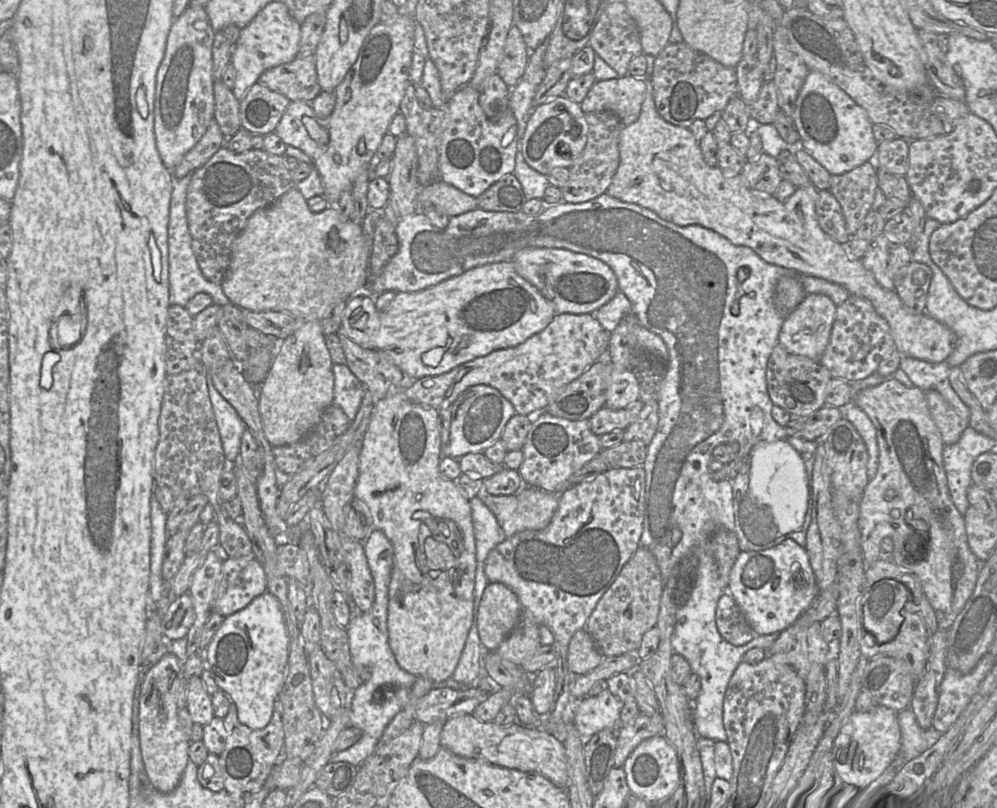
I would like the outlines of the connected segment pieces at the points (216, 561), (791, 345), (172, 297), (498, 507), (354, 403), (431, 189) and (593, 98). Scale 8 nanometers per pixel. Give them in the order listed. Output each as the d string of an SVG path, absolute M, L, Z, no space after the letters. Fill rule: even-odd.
M220 545L216 549L211 549L204 562L192 576L187 593L193 602L195 619L186 637L188 657L195 653L204 652L199 650L200 634L212 613L212 601L215 599L222 563L227 558Z
M808 294L804 300L784 319L778 343L789 353L819 360L828 345L835 319L836 305L823 294Z
M191 174L176 179L170 201L168 225L169 304L185 307L196 294L207 293L211 296L213 304L219 306L229 305L231 302L223 292L221 285L210 282L204 277L192 250L192 237L186 212L186 196L190 181Z
M523 486L511 495L491 495L481 489L477 497L495 515L506 537L524 530L546 528L558 507L558 495Z
M333 364L333 403L339 406L349 421L354 421L366 388L346 364Z
M438 179L422 187L417 196L419 210L435 207L449 217L478 208L477 199Z
M628 74L596 81L580 106L585 114L610 111L618 116L624 126L630 125L640 115L645 92L645 79Z

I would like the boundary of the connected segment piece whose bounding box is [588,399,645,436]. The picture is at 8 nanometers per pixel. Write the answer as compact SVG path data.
M638 399L635 403L623 409L614 410L608 407L602 407L588 419L590 428L597 436L616 429L626 429L636 420L644 404Z

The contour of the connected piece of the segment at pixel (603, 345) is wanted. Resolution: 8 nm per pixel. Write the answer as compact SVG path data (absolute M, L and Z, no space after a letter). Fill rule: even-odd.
M556 314L544 330L525 342L515 347L495 350L486 356L461 364L447 373L408 381L404 383L405 394L416 404L438 410L451 407L459 395L469 387L484 384L499 390L513 405L517 414L528 415L545 411L563 387L578 378L594 362L607 357L609 341L610 333L602 327L594 314Z

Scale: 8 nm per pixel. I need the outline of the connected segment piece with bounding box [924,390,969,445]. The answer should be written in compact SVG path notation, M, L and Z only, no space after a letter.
M936 390L925 392L926 401L944 445L955 444L961 438L969 421L962 419L957 411Z

